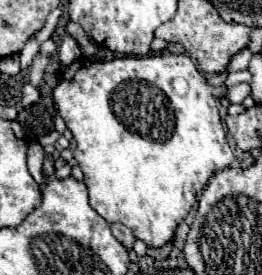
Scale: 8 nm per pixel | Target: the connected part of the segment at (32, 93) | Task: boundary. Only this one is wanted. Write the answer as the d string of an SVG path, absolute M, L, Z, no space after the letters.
M28 83L22 87L22 95L24 95L24 97L22 97L22 105L24 105L24 107L32 105L32 103L38 101L38 97L40 97L38 89L36 89L34 85L28 85Z

